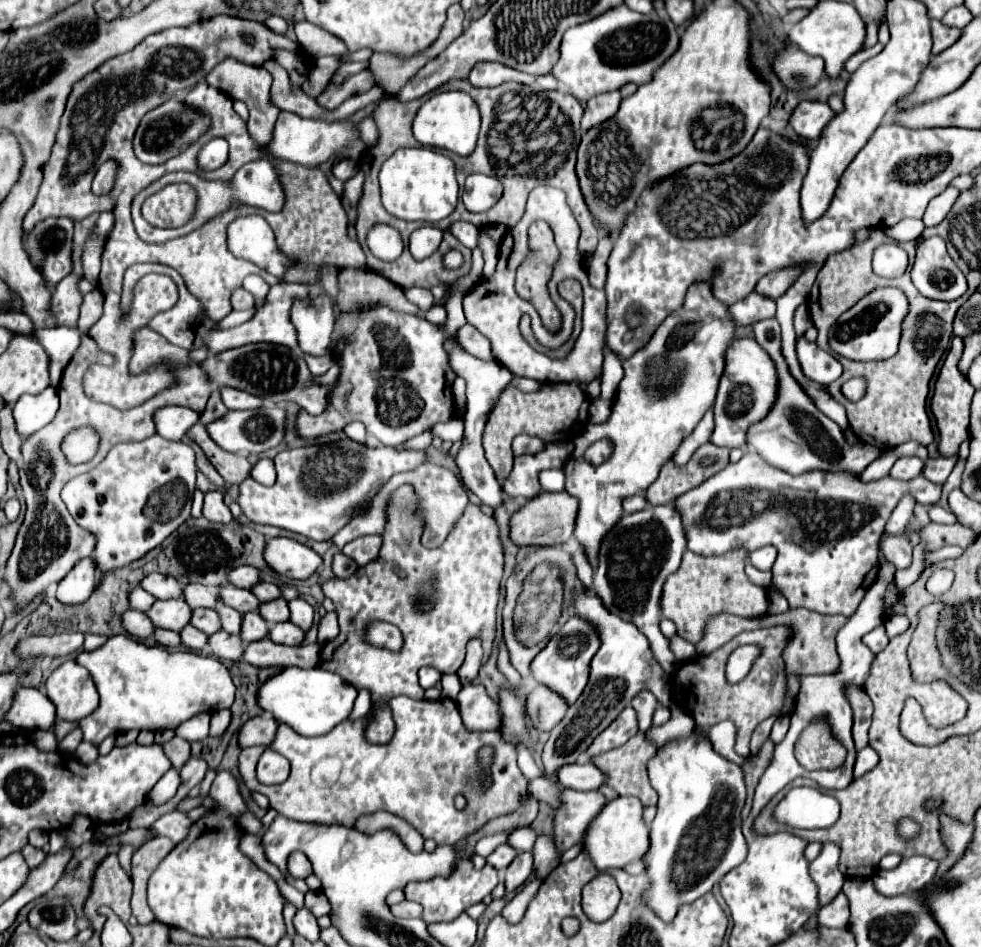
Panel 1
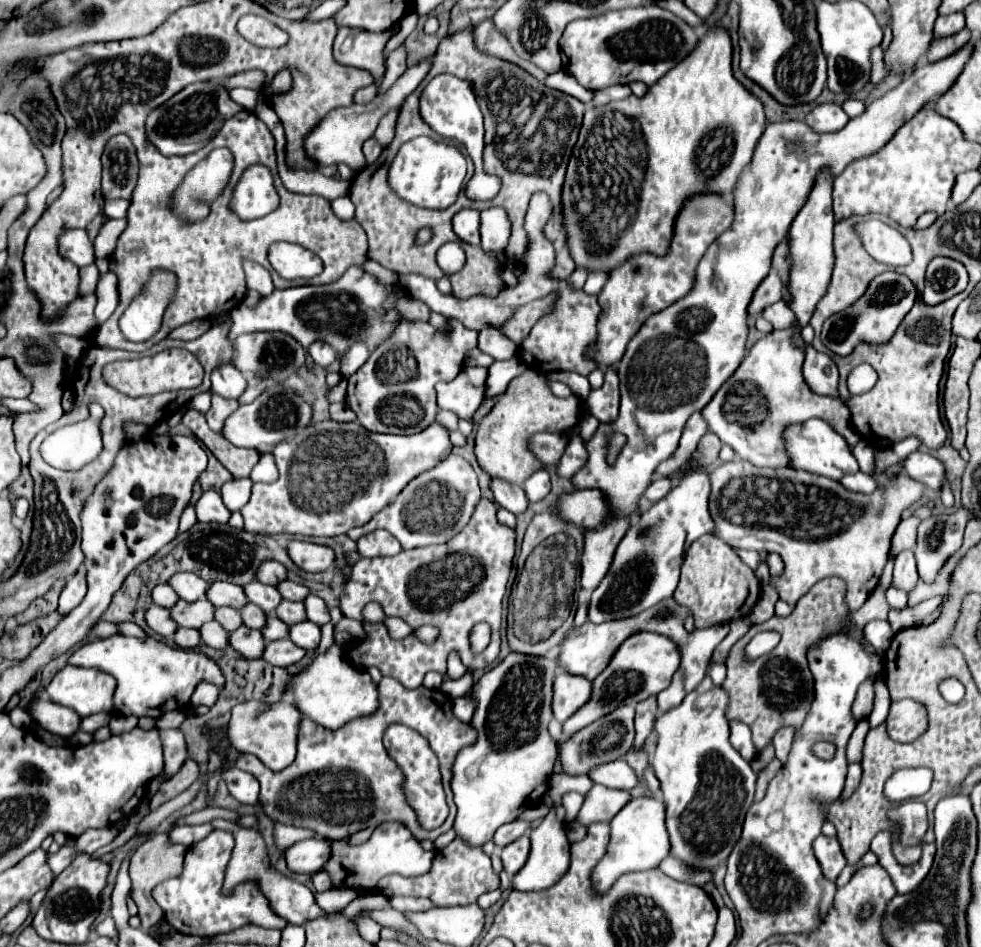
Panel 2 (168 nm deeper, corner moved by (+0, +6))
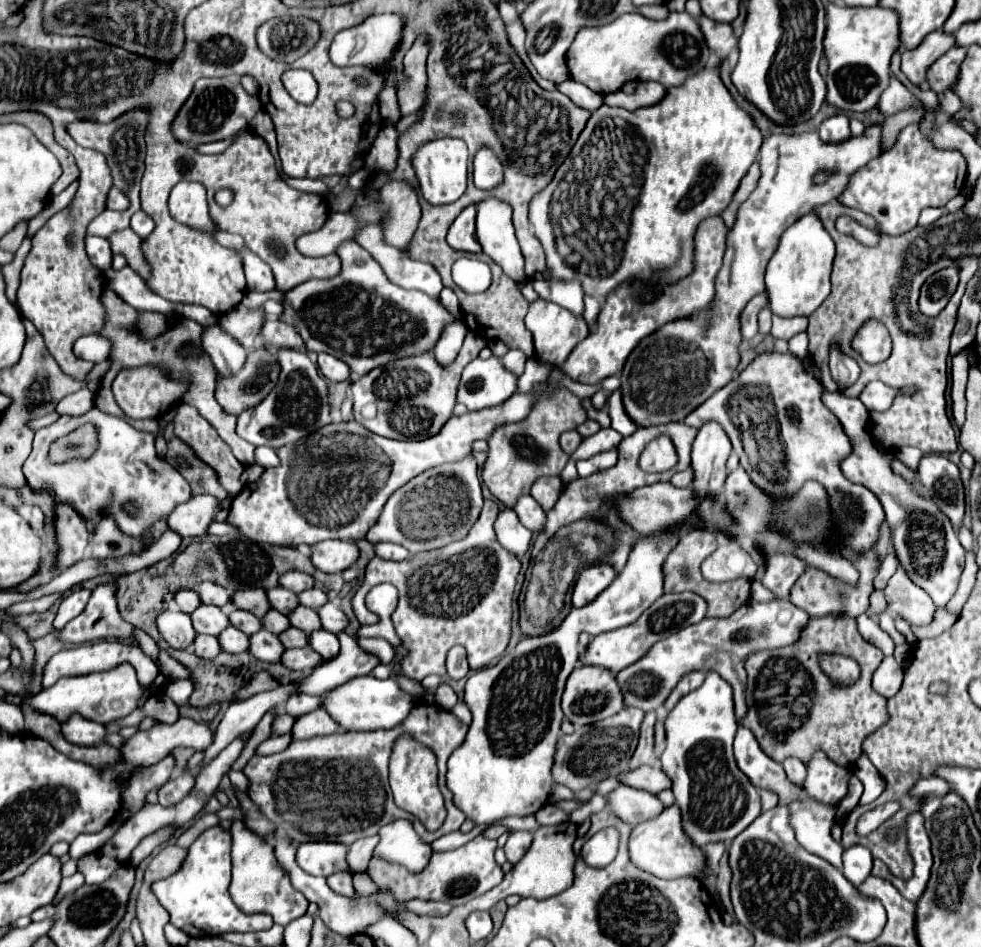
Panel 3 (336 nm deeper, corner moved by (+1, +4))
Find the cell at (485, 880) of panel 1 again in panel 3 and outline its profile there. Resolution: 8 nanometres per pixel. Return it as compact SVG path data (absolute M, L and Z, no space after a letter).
M477 835L475 839L471 839L469 843L465 843L459 849L433 853L429 865L421 873L409 873L401 865L383 863L381 859L371 859L367 873L371 875L373 883L381 891L391 891L391 895L395 895L397 903L399 901L403 903L409 899L433 899L433 901L445 901L445 903L451 903L453 907L457 907L457 905L463 905L483 893L487 893L489 889L493 889L495 885L499 885L503 881L503 871L493 859L495 849L497 849L497 841Z

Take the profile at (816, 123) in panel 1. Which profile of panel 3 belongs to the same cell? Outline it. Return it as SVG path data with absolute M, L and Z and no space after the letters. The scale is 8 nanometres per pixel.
M833 115L825 119L819 127L819 137L827 143L839 143L845 141L851 135L849 131L849 117L847 115Z

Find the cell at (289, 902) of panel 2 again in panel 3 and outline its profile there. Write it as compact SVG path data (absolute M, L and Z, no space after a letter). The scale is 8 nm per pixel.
M233 821L233 877L229 885L229 895L233 903L245 913L269 913L277 925L287 925L293 919L299 919L307 911L307 899L303 893L293 889L289 875L279 867L275 859L275 849L261 835L251 833L245 823Z

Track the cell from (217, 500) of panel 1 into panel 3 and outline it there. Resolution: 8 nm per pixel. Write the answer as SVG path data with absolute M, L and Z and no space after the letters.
M195 495L187 503L181 503L169 515L169 529L181 537L201 537L221 511L219 501L213 495Z

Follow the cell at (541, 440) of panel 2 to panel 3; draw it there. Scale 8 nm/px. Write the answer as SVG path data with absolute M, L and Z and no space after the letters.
M567 431L567 433L561 433L561 437L559 437L559 445L567 455L571 455L579 443L581 443L581 437L577 431Z

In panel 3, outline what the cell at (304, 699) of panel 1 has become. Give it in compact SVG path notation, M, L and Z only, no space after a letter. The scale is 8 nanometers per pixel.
M363 675L349 679L347 683L335 687L335 691L327 691L321 697L321 707L339 723L339 727L347 731L375 731L375 729L391 729L399 725L413 707L413 697L399 689L393 679L377 679L373 675Z

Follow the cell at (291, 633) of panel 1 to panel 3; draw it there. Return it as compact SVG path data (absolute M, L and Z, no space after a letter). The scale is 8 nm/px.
M319 629L319 631L313 631L309 637L309 647L313 651L317 651L323 659L333 659L337 653L339 653L339 641L333 633L325 631L325 629Z

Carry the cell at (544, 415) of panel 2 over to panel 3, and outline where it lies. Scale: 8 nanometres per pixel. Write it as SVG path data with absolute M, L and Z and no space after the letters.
M541 383L541 385L533 387L533 393L535 391L551 391L551 395L543 395L543 399L539 399L539 403L535 403L535 407L531 409L531 415L527 415L527 419L523 419L519 423L499 425L487 439L489 451L487 451L487 461L485 461L483 473L481 473L483 483L507 507L513 507L517 497L527 495L529 487L533 485L533 481L537 477L561 475L569 457L559 447L559 435L563 431L575 429L579 423L583 423L587 419L579 397L575 397L567 389L555 387L549 383Z

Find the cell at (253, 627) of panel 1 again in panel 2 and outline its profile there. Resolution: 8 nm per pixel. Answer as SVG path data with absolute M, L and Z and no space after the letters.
M272 613L272 615L268 615L268 625L266 625L266 629L262 633L264 633L266 641L276 641L276 639L288 637L288 629L290 627Z

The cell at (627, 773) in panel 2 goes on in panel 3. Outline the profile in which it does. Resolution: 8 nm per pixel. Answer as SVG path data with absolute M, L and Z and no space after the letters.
M643 765L643 767L633 769L633 771L625 771L617 779L623 785L645 789L645 791L651 791L651 793L659 793L661 789L671 787L671 781L667 779L667 775L661 769L655 769L655 767L649 767L649 765Z

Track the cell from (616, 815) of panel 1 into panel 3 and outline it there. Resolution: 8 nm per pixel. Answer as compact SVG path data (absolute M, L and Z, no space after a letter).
M677 805L665 807L655 819L647 819L633 827L629 837L629 855L635 867L663 879L697 877L703 871L705 863L705 855L701 853L701 849L691 845L691 841L685 837L681 829L681 815Z

